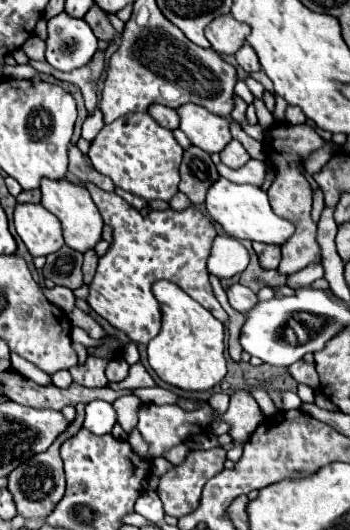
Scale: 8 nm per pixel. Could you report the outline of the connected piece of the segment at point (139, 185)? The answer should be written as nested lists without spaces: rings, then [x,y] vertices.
[[[129,113],[105,125],[91,141],[91,149],[87,155],[93,167],[101,175],[107,175],[115,187],[121,187],[145,201],[171,201],[173,195],[179,191],[177,185],[183,147],[175,141],[169,129],[157,125],[147,113]]]

